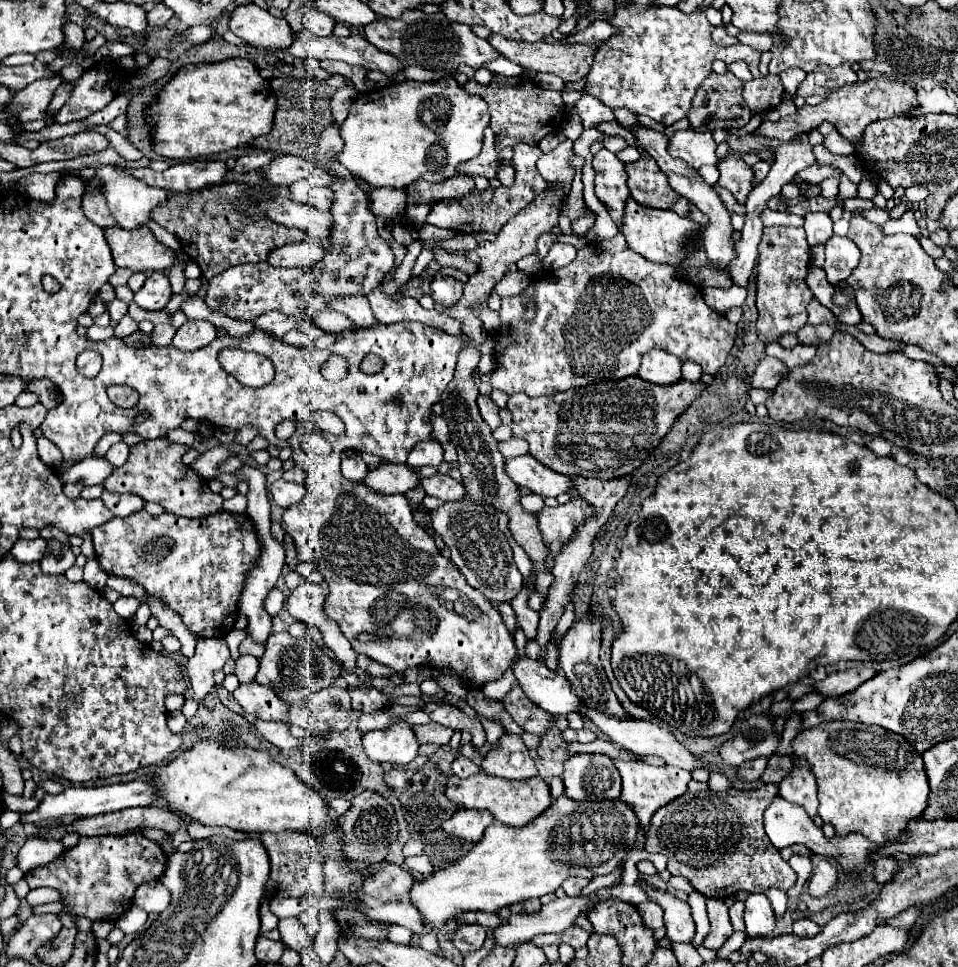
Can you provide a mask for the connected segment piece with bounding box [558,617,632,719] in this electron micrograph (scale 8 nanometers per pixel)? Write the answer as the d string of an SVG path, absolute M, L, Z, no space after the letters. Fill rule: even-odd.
M584 617L574 627L570 627L568 633L564 635L564 639L560 643L560 659L558 661L560 661L560 667L566 675L566 679L572 685L574 693L580 697L580 701L586 707L596 709L604 715L612 715L616 719L632 719L628 715L628 711L620 705L618 697L614 695L610 681L608 681L604 669L600 667L598 651L600 651L600 621L596 617Z

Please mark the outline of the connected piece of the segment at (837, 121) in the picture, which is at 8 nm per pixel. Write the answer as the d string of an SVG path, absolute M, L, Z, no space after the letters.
M874 77L864 83L844 85L838 91L834 91L832 95L828 95L828 99L824 99L820 105L814 105L814 107L804 105L802 109L798 109L796 115L782 117L776 123L764 121L756 129L756 133L776 137L780 141L792 141L798 135L816 129L824 121L830 121L842 137L846 137L850 143L856 143L868 123L878 121L878 119L892 119L892 117L914 117L914 113L912 113L914 109L918 109L918 93L914 87L910 87L906 83L892 81L888 77Z

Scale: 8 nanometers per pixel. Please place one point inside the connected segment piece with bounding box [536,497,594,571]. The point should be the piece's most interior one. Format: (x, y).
(557, 525)

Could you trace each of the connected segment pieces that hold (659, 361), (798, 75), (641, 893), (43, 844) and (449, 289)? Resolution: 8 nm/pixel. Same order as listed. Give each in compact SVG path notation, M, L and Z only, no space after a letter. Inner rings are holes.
M652 349L642 357L642 365L638 371L638 377L650 383L676 383L682 379L682 361L668 351Z
M794 69L794 71L790 71L790 73L782 73L782 75L780 75L780 81L782 81L782 85L784 85L784 91L786 91L790 97L796 97L796 87L804 81L804 77L806 77L806 73L800 71L800 69Z
M616 885L612 889L600 889L598 891L598 901L600 899L620 899L620 901L626 901L626 903L632 903L632 905L640 905L640 903L646 903L648 901L648 893L638 887L638 885Z
M28 839L24 847L18 851L16 867L22 869L22 873L30 873L36 867L44 867L50 861L58 859L58 855L64 851L62 841L48 841L48 839Z
M436 273L430 283L430 295L438 305L450 307L458 303L463 294L464 284L456 277L448 277L442 273Z

